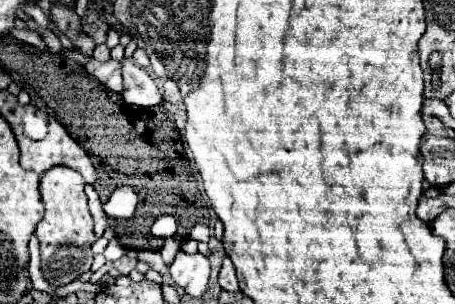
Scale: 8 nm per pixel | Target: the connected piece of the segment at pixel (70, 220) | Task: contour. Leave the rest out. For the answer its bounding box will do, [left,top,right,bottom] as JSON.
[36,168,96,288]

